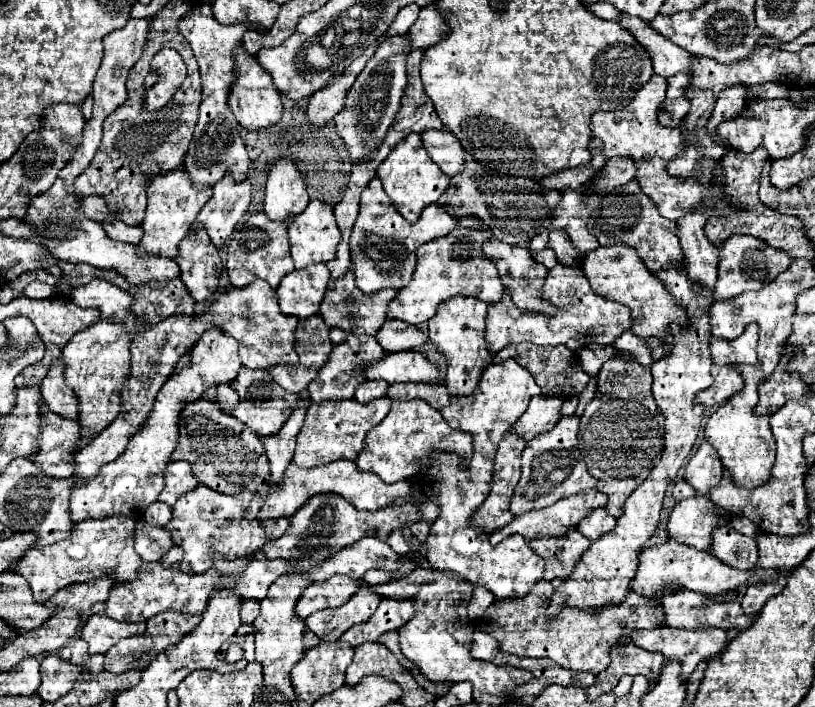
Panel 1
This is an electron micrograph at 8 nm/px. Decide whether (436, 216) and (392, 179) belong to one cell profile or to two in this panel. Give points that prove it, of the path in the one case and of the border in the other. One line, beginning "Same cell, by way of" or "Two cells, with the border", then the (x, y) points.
Two cells, with the border (376, 175), (381, 178), (383, 188), (394, 204), (394, 207), (409, 222), (416, 222), (426, 207), (439, 203)

